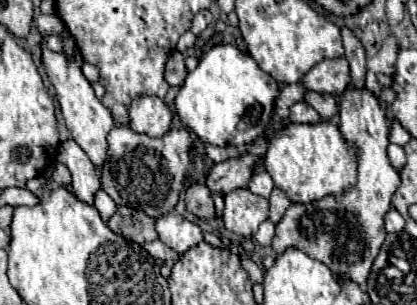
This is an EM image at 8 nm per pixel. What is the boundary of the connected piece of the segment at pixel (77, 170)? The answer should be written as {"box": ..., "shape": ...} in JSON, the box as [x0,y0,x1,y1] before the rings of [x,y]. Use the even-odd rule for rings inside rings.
{"box":[56,139,100,205],"shape":[[[68,139],[68,141],[60,143],[56,159],[70,169],[72,193],[76,195],[76,199],[80,199],[86,205],[92,205],[94,193],[100,189],[100,181],[98,181],[92,161],[86,157],[82,147],[74,139]]]}

